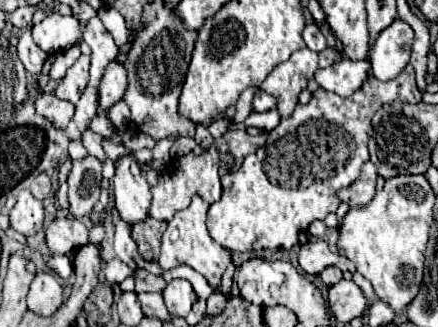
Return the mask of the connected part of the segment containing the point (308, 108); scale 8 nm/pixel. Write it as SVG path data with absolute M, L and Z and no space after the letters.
M406 66L396 78L382 82L374 76L368 76L360 90L352 96L342 98L334 92L326 92L318 88L312 94L310 104L302 106L292 112L290 118L280 120L278 128L268 132L266 144L256 152L248 154L240 170L222 178L222 198L214 202L208 210L208 234L222 244L230 252L260 252L260 250L278 250L278 248L292 248L298 244L298 234L308 230L314 220L324 220L326 214L336 212L340 200L336 192L344 186L350 186L358 176L364 162L368 162L368 128L374 112L386 102L420 102L420 90L416 86L414 68Z

